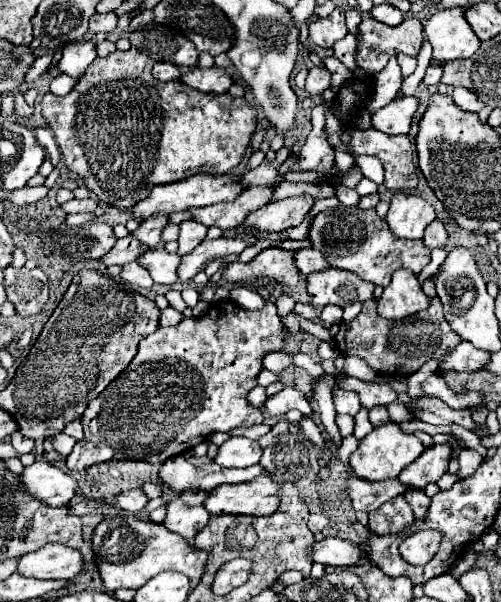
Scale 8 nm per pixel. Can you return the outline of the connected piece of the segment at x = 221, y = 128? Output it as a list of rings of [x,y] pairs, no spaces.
[[[134,47],[128,51],[116,49],[108,57],[96,59],[68,95],[58,97],[54,93],[46,93],[40,107],[42,117],[54,131],[66,167],[78,173],[102,203],[120,209],[132,207],[148,197],[154,185],[176,183],[198,173],[228,173],[244,159],[250,137],[256,129],[256,111],[244,97],[236,99],[228,93],[200,93],[182,81],[162,83],[152,77],[152,57]]]

